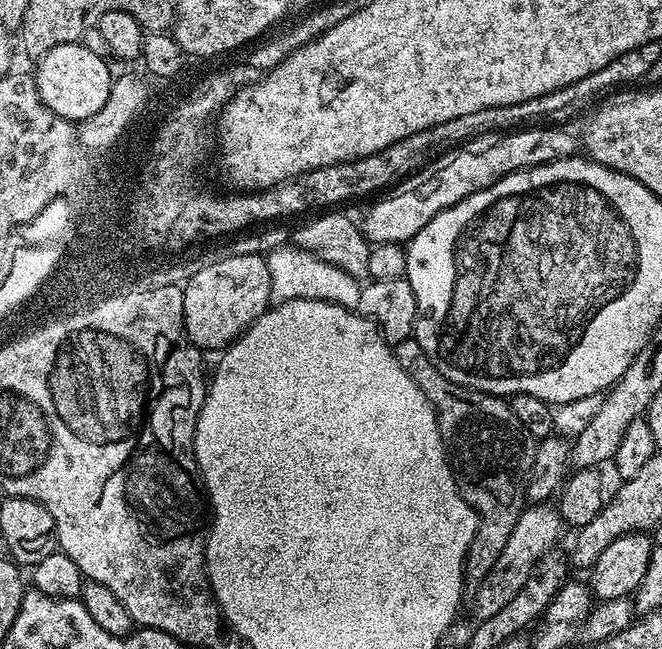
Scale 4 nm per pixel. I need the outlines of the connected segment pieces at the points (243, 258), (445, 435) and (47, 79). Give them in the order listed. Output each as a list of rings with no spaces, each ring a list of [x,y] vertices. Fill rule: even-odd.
[[[242,254],[206,264],[183,285],[184,328],[201,350],[227,349],[270,307],[270,270],[263,255]]]
[[[416,339],[395,341],[394,351],[402,370],[410,374],[414,386],[422,390],[422,394],[428,399],[432,409],[436,411],[440,437],[450,457],[452,471],[459,477],[456,485],[464,501],[477,514],[476,533],[464,559],[464,579],[469,585],[479,586],[486,578],[486,574],[490,574],[494,562],[498,562],[498,556],[502,554],[502,550],[506,549],[506,542],[509,541],[510,534],[514,531],[515,523],[518,522],[521,512],[526,507],[524,486],[526,469],[530,463],[529,437],[518,422],[518,418],[514,418],[507,399],[492,396],[489,392],[475,392],[472,388],[464,388],[460,384],[450,382],[450,378],[442,375],[434,366],[434,362],[430,362],[430,358],[424,353]]]
[[[81,42],[59,44],[44,56],[39,57],[40,64],[34,69],[36,89],[46,106],[64,120],[81,122],[98,114],[106,105],[110,96],[114,72],[108,69],[109,61],[93,51],[88,50]]]

